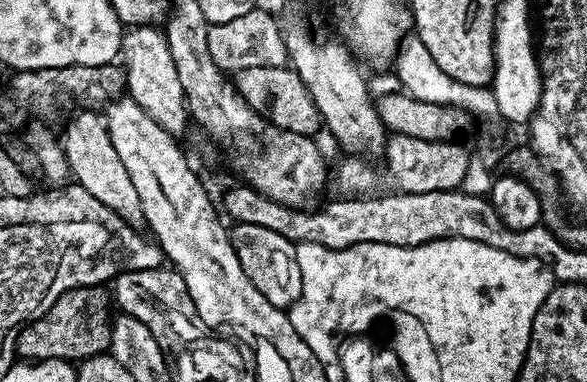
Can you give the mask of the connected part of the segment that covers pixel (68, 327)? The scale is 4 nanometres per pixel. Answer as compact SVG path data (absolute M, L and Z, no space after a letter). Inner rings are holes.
M82 286L67 290L38 320L31 320L17 333L16 355L25 362L67 360L80 362L89 356L104 353L111 331L111 296L101 288Z

